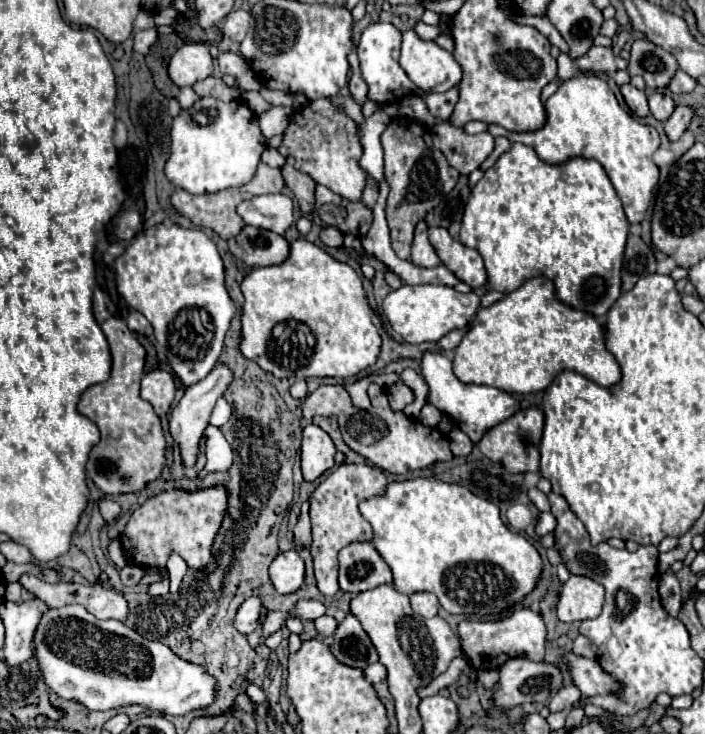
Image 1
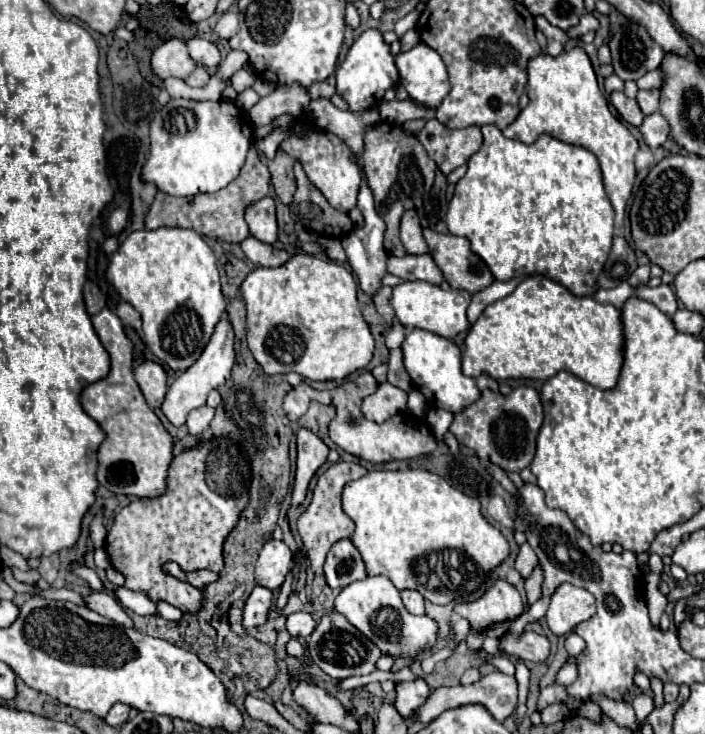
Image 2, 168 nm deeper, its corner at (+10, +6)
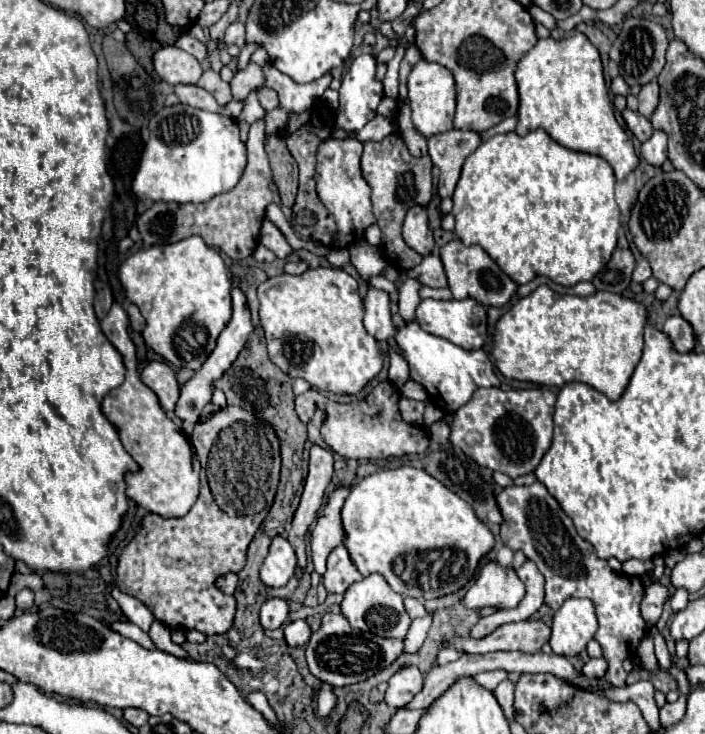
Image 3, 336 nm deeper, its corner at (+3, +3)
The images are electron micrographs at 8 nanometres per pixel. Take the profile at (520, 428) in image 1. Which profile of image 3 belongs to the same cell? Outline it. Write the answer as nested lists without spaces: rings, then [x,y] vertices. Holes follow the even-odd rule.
[[[497,387],[489,389],[477,389],[475,397],[463,405],[459,411],[453,413],[451,423],[451,443],[455,447],[461,447],[473,461],[477,461],[483,467],[489,467],[493,471],[507,473],[511,479],[517,479],[521,475],[533,473],[543,455],[547,453],[551,439],[553,439],[553,411],[555,411],[557,395],[549,391],[547,387],[535,387],[535,389],[511,389],[503,391]]]

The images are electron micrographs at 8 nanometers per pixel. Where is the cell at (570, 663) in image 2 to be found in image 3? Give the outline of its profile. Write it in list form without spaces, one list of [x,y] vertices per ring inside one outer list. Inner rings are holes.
[[[589,659],[583,669],[581,669],[581,675],[583,677],[589,677],[589,679],[599,679],[603,673],[607,671],[607,663],[603,659]]]

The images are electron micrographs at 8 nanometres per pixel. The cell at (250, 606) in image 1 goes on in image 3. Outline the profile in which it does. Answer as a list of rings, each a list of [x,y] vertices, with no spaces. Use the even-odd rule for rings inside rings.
[[[269,597],[263,605],[261,605],[261,625],[263,629],[277,629],[285,623],[289,615],[289,607],[285,599],[279,597]]]

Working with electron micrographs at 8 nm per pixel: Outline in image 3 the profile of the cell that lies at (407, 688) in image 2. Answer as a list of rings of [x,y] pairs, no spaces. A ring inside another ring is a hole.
[[[403,667],[389,679],[385,703],[395,709],[403,709],[423,689],[423,675],[417,667]]]

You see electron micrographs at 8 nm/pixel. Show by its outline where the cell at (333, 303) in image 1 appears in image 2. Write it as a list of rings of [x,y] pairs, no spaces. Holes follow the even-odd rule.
[[[296,254],[284,266],[256,268],[242,282],[242,296],[246,302],[248,318],[248,348],[266,374],[298,372],[308,380],[336,380],[342,382],[352,372],[366,368],[374,354],[374,338],[366,320],[362,318],[356,300],[356,280],[338,262],[320,260],[310,254]]]

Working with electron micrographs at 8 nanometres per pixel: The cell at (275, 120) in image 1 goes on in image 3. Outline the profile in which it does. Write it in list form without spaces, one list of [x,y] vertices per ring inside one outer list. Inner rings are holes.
[[[271,63],[263,67],[263,75],[265,75],[265,85],[277,91],[279,107],[285,113],[309,111],[311,105],[315,105],[323,97],[325,89],[331,83],[331,75],[323,75],[319,81],[299,85],[291,77],[279,73]]]

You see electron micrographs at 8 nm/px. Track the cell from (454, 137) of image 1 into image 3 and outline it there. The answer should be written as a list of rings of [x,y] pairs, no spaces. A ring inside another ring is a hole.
[[[451,129],[429,137],[429,155],[433,165],[441,169],[439,177],[439,195],[445,199],[453,193],[463,161],[481,145],[481,135],[475,131]]]

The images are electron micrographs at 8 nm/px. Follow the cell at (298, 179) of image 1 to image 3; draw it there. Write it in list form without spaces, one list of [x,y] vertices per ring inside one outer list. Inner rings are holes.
[[[269,137],[267,139],[267,155],[273,169],[273,181],[279,187],[281,203],[287,207],[293,207],[297,197],[297,185],[299,185],[299,171],[297,163],[291,157],[285,139],[283,137]]]

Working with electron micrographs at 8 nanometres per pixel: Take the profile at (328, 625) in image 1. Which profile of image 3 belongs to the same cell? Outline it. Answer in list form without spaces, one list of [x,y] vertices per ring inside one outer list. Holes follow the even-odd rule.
[[[297,619],[285,627],[285,639],[293,647],[305,645],[309,641],[309,637],[311,637],[311,627],[305,619]]]

